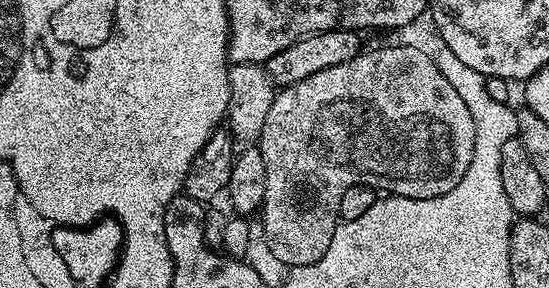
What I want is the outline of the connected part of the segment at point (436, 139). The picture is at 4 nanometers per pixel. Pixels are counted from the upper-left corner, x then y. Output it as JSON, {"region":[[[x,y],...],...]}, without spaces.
{"region":[[[408,47],[363,49],[351,62],[324,68],[308,80],[281,87],[268,108],[264,132],[256,148],[264,156],[268,185],[260,211],[260,225],[268,244],[287,268],[318,262],[339,224],[340,196],[353,186],[373,186],[399,198],[444,196],[460,184],[476,144],[476,128],[468,104],[448,84],[432,59]]]}

